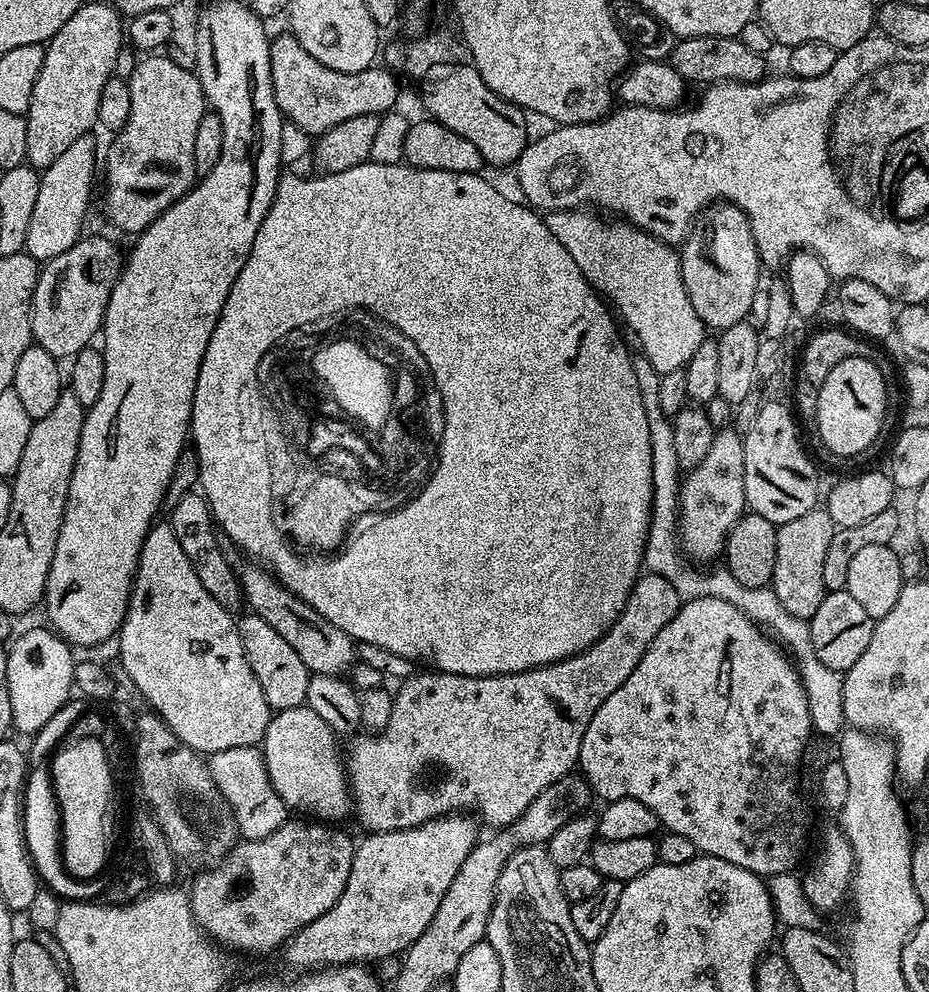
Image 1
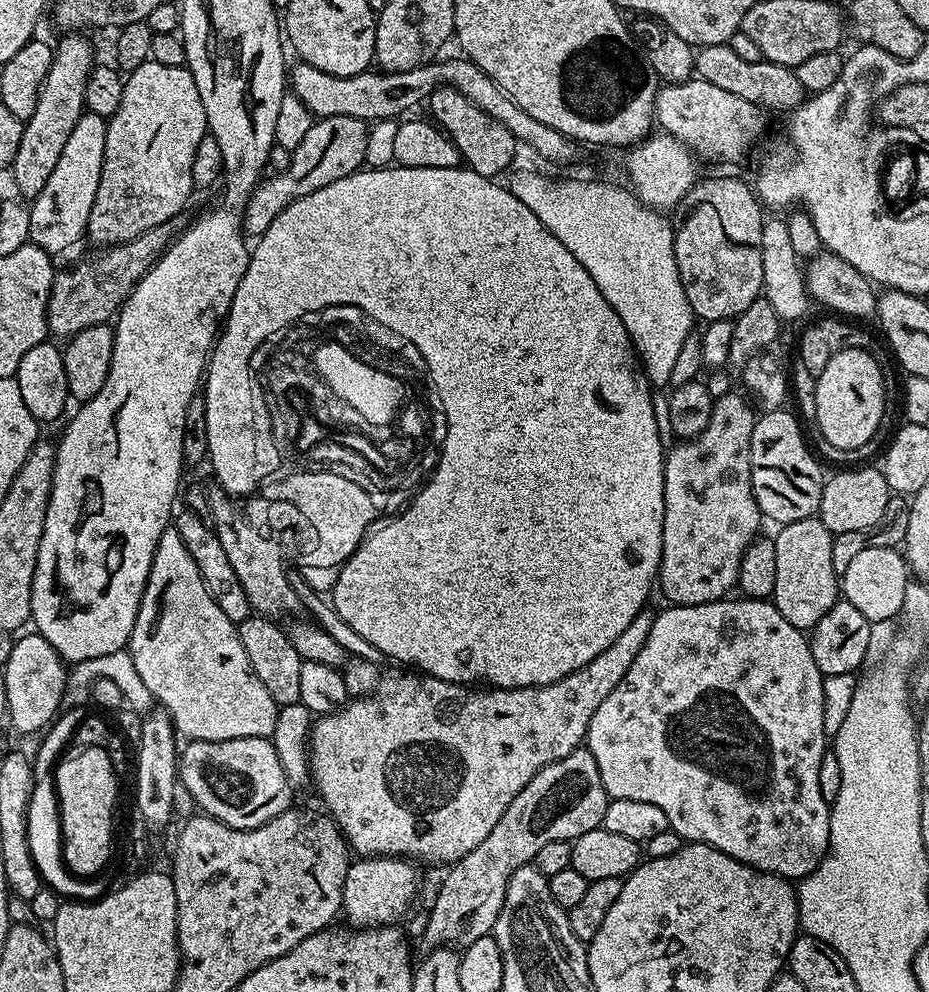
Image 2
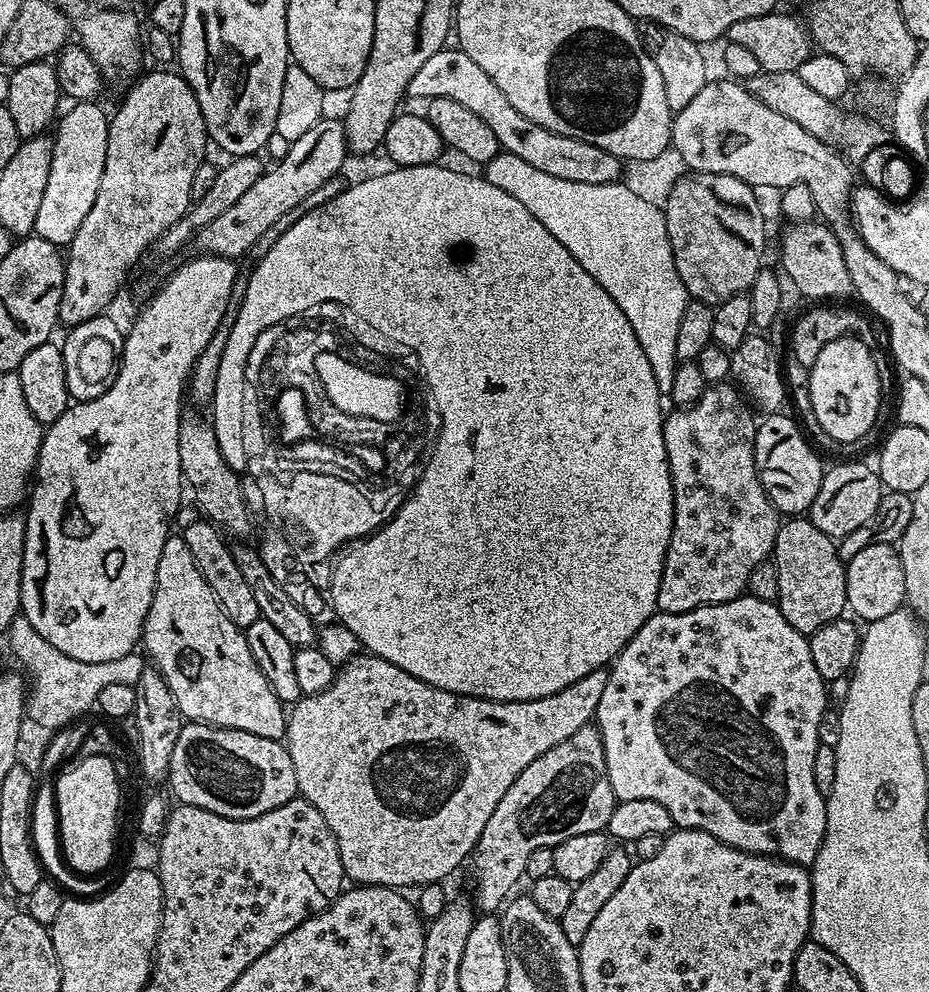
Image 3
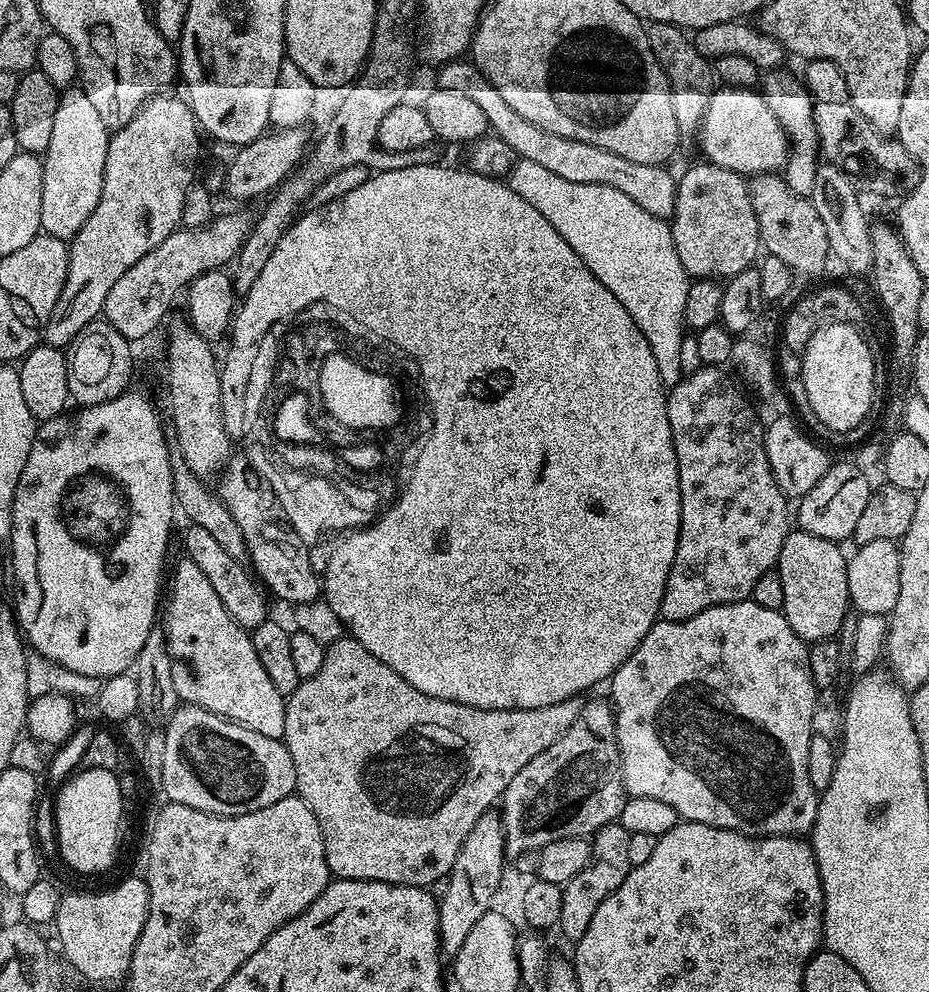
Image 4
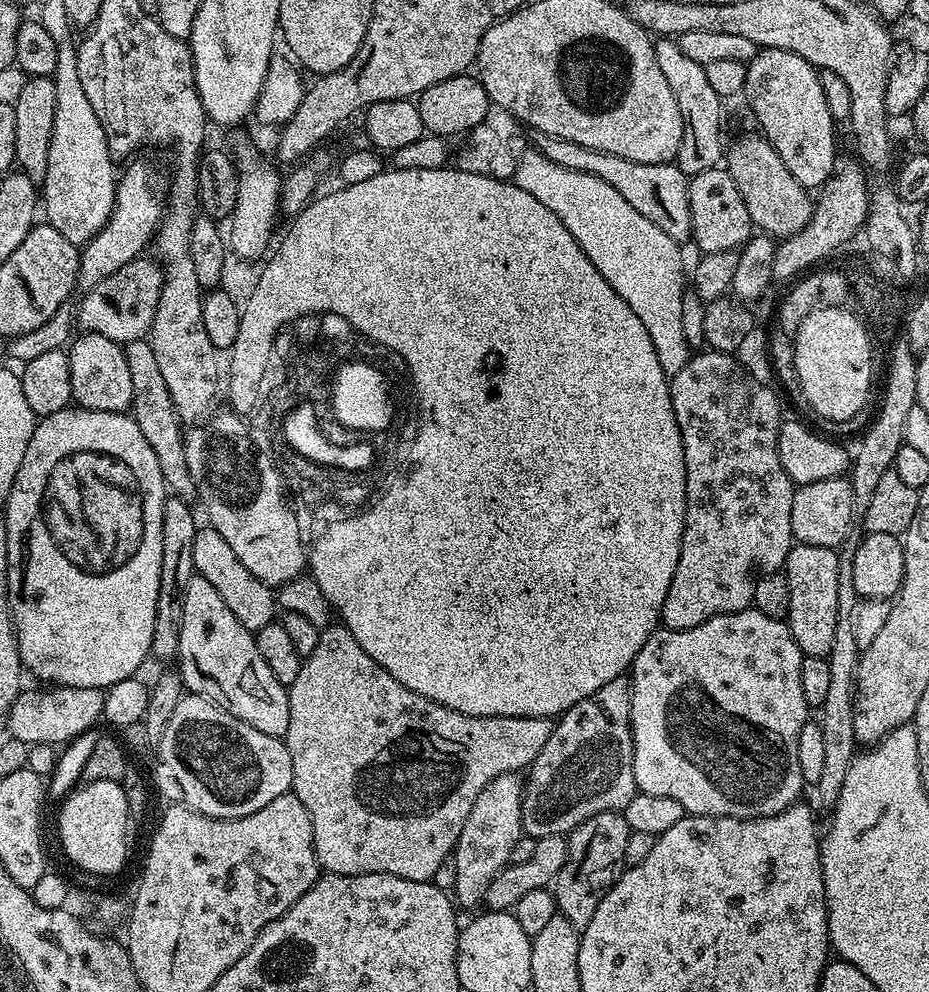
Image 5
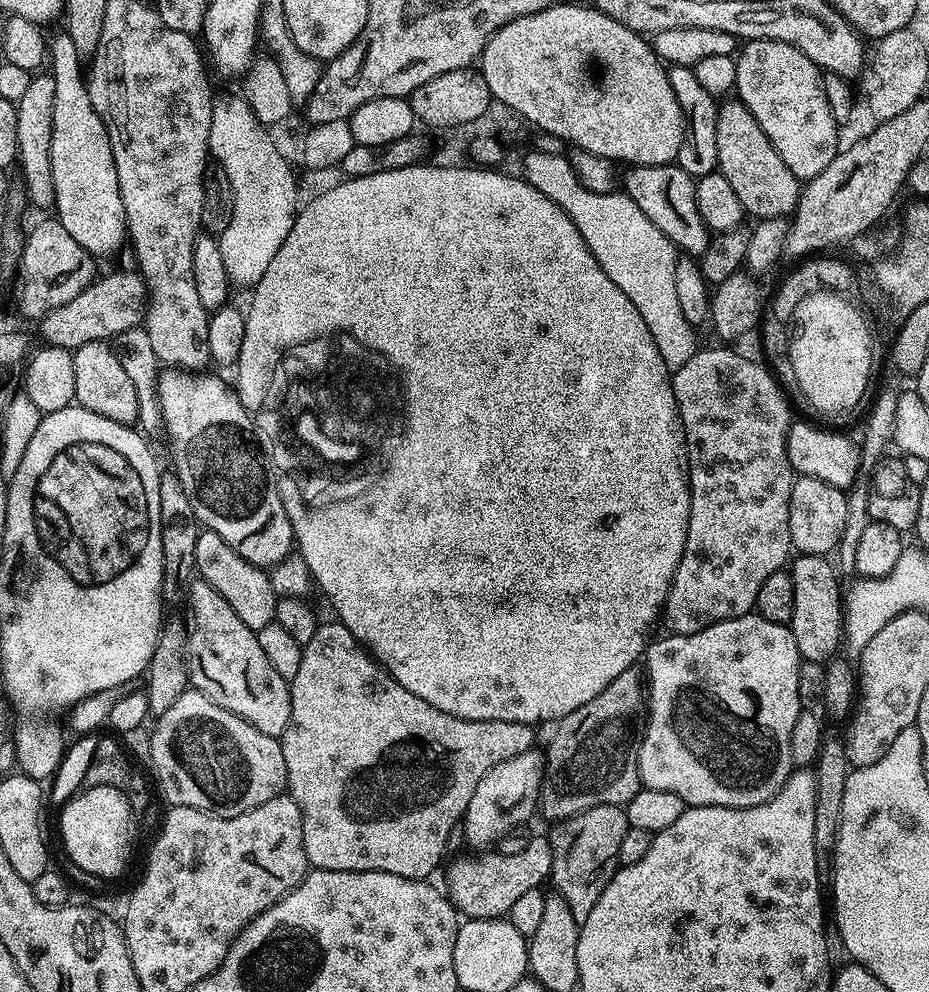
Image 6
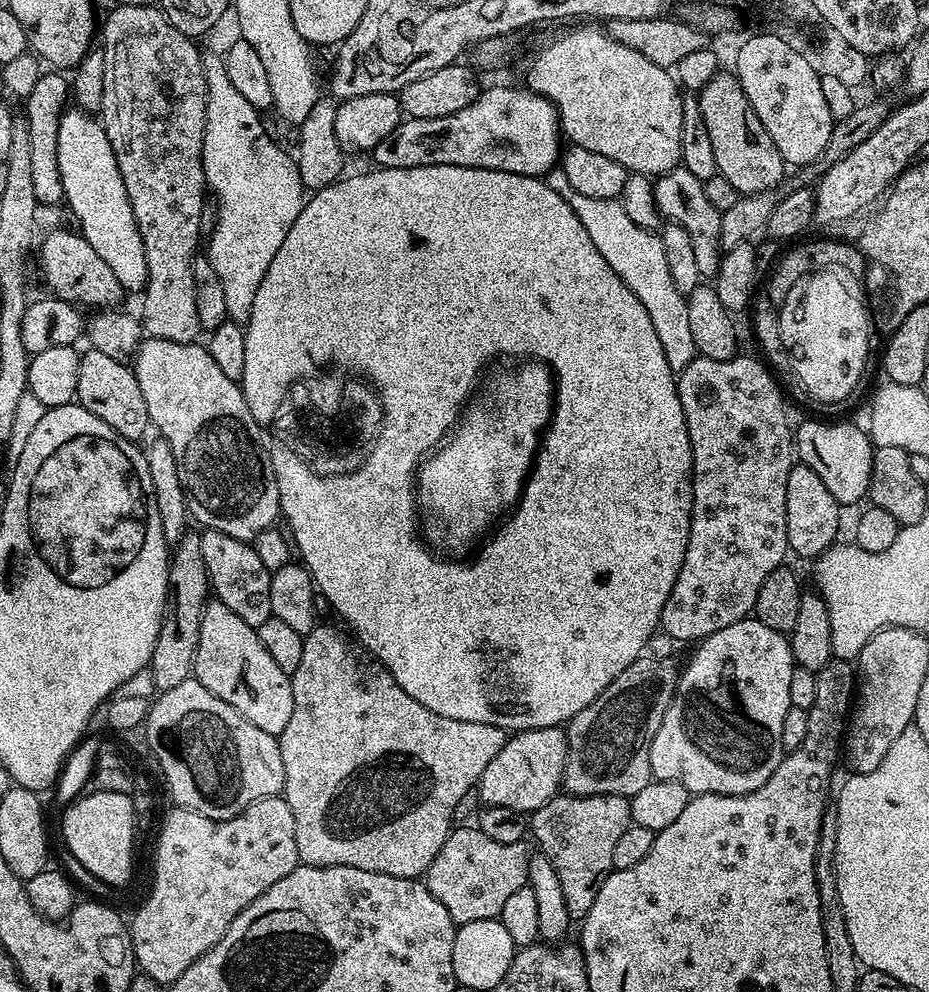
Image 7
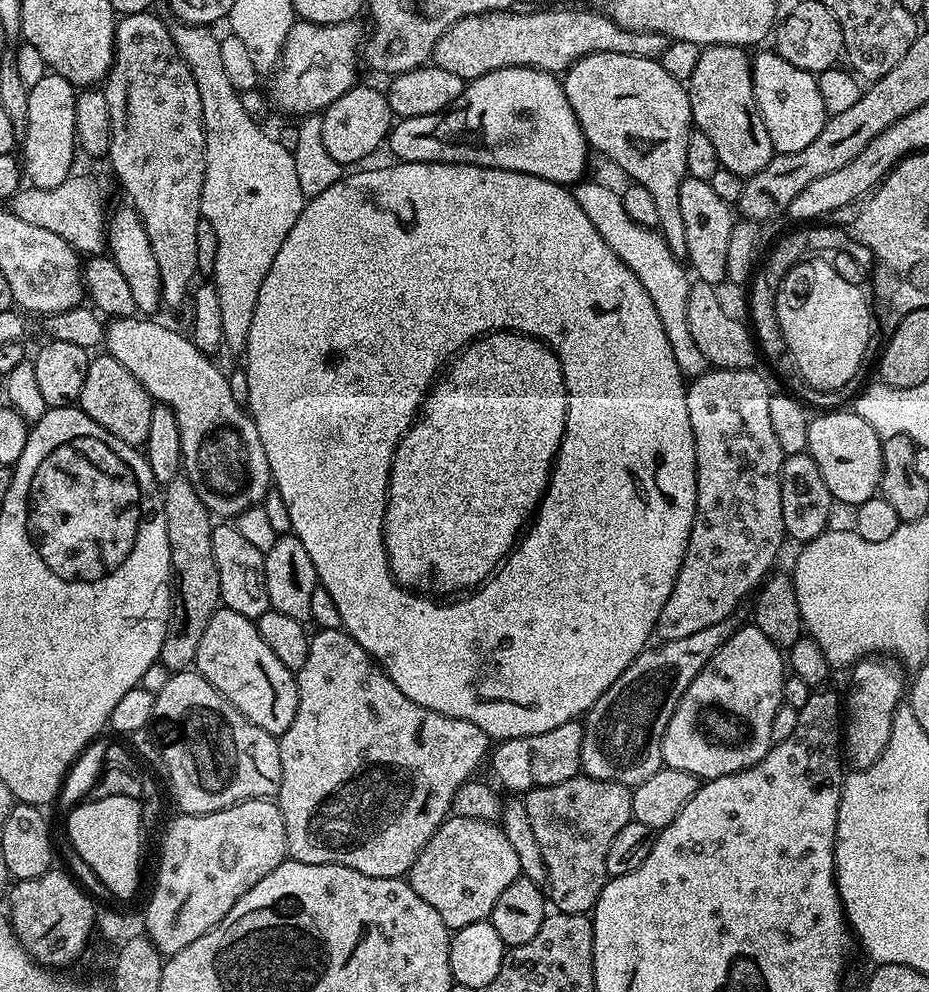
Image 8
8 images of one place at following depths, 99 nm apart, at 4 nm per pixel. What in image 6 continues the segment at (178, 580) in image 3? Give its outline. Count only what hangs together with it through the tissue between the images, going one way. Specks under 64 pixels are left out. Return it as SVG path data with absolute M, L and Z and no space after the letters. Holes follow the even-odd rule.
M199 578L193 579L186 588L186 600L188 596L188 679L191 687L204 696L209 696L218 706L230 710L238 718L250 722L262 734L270 734L277 738L284 735L286 726L290 722L290 706L292 705L292 693L289 681L277 674L274 666L266 659L266 653L262 646L258 646L258 638L234 609L226 603L226 598L214 590L206 581Z

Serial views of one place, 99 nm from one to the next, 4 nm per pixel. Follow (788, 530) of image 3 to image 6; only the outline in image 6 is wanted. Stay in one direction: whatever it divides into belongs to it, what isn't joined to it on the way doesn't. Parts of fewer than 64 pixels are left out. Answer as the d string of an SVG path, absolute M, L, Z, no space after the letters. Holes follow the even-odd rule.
M800 554L790 564L794 582L794 618L790 625L794 634L794 646L798 646L801 660L823 665L839 653L836 651L841 651L844 639L844 605L839 580L841 577L833 561L832 564L830 561L831 559L822 556Z

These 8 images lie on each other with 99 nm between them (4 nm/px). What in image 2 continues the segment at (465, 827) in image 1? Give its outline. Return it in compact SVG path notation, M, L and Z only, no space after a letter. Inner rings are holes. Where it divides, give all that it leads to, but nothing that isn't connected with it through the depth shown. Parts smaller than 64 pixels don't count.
M365 856L351 861L346 870L346 882L344 883L344 903L342 916L353 928L378 928L392 926L408 912L412 899L416 896L416 887L420 884L420 876L416 873L417 865L407 858L399 856Z

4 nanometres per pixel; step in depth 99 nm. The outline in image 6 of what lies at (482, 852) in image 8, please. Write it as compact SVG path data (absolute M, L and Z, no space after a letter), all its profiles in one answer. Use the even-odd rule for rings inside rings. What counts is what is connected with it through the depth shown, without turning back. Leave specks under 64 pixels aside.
M533 835L522 854L503 856L495 850L484 850L481 856L460 856L448 868L446 895L461 917L473 920L498 920L507 917L510 906L526 890L540 888L552 875L552 851L547 835Z

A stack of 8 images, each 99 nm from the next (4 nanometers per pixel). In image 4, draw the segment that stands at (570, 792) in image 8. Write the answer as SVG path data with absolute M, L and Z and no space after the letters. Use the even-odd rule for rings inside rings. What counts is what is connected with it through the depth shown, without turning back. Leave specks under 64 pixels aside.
M619 822L602 826L591 837L592 856L588 860L588 865L584 867L582 874L578 874L571 882L563 885L564 901L558 932L561 932L569 942L580 940L582 934L586 934L598 906L602 906L606 897L614 890L618 890L618 886L622 886L630 867L628 834Z

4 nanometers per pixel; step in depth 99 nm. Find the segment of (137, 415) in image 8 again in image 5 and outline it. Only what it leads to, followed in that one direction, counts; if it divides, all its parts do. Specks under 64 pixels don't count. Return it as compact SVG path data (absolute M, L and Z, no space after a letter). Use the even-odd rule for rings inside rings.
M84 332L71 341L67 354L72 398L79 407L87 412L127 413L131 409L134 385L130 383L130 369L126 367L126 354L121 344L102 334Z

